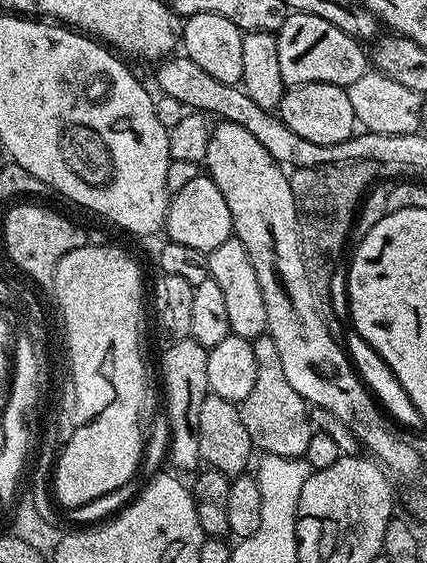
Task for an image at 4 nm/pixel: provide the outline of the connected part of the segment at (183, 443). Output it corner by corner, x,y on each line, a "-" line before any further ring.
192,338
173,340
167,347
170,348
162,355
162,387
166,390
166,415
170,418
170,459
180,470
193,472
202,457
200,405
210,390
208,350

